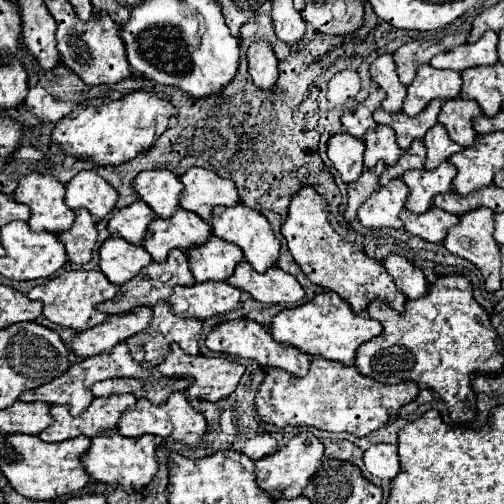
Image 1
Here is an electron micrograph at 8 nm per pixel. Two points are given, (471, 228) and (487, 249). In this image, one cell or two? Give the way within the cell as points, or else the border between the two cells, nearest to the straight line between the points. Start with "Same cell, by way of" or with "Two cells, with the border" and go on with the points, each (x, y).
Same cell, by way of (481, 237)

